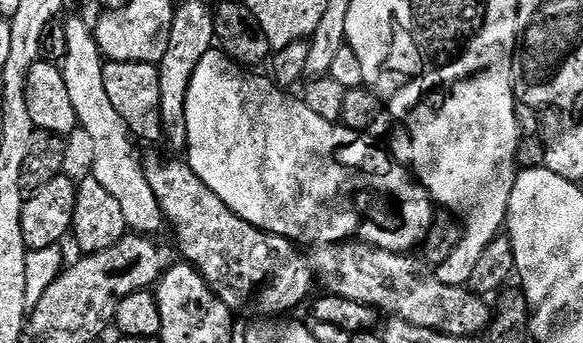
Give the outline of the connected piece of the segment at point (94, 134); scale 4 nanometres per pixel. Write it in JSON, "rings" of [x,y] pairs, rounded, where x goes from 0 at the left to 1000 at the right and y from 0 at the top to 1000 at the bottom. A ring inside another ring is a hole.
{"rings":[[[117,58],[111,87],[113,157],[106,207],[113,227],[113,262],[120,262],[120,297],[127,297],[136,370],[141,385],[144,373],[158,417],[156,522],[175,531],[177,548],[202,586],[202,603],[228,679],[268,682],[274,662],[283,662],[281,618],[271,601],[271,577],[264,577],[264,554],[257,554],[257,531],[250,531],[242,458],[233,458],[230,399],[182,277],[182,239],[175,239],[182,175],[165,128],[160,85],[144,58]]]}

